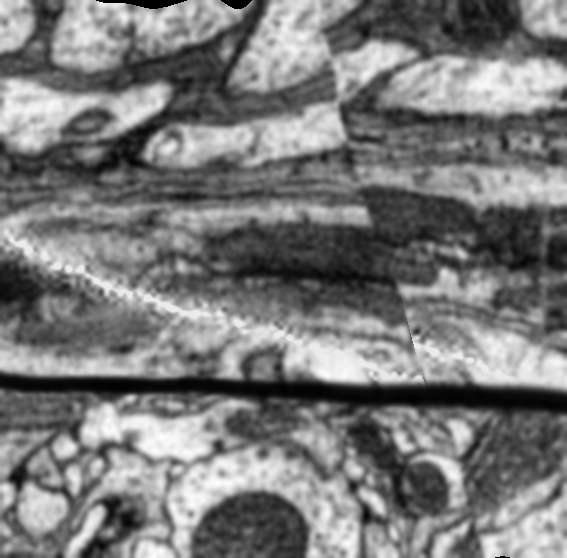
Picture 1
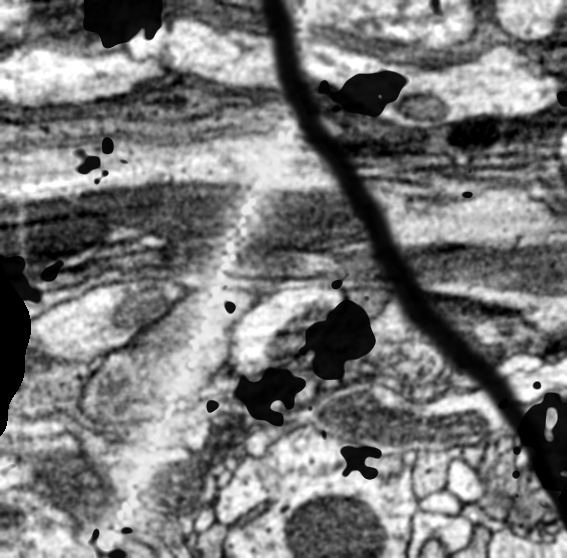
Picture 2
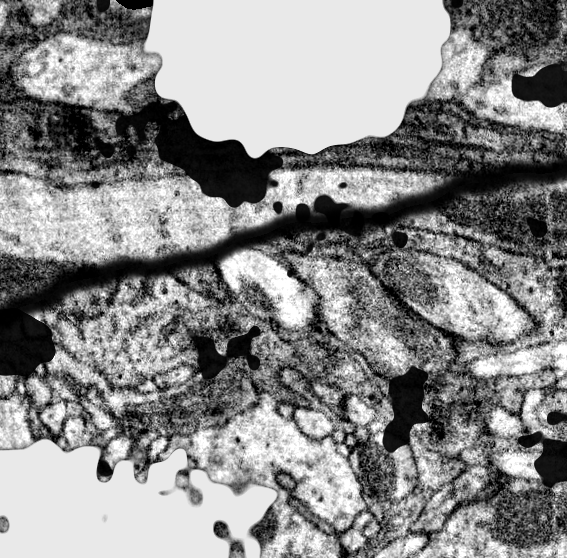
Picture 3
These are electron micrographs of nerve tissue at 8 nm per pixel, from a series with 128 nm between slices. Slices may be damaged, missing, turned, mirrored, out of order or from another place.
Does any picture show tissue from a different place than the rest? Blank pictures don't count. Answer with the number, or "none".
none

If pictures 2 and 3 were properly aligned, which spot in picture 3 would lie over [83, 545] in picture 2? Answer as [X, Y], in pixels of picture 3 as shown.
[495, 546]

